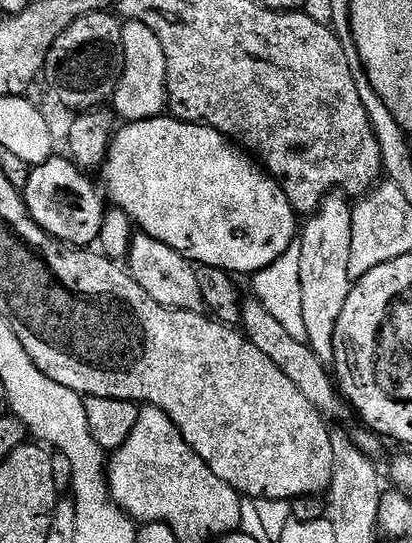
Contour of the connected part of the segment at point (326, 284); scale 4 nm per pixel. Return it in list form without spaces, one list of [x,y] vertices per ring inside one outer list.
[[[332,191],[319,203],[319,208],[302,222],[297,240],[301,245],[300,283],[302,314],[308,331],[308,347],[328,367],[334,366],[333,335],[337,318],[352,287],[349,275],[352,202],[342,192]]]

